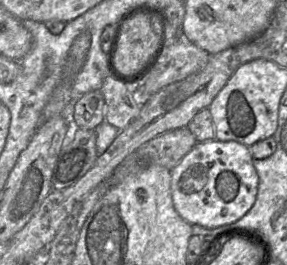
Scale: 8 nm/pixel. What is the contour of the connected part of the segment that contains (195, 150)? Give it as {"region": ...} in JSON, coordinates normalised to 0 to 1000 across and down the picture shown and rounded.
{"region":[[[822,532],[690,536],[596,642],[610,792],[666,849],[749,860],[822,838],[892,755],[902,672],[868,555]]]}

